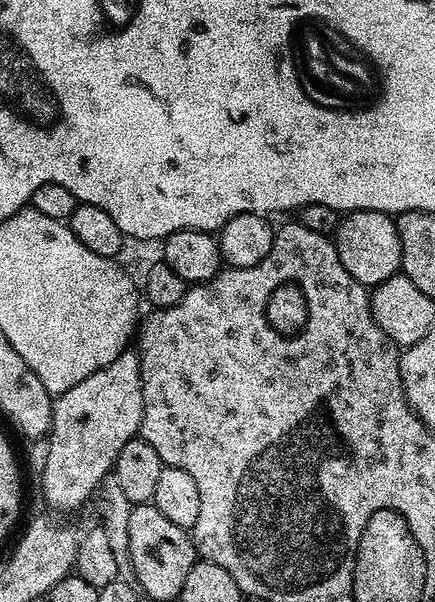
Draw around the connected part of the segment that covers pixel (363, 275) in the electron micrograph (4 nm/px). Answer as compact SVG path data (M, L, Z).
M365 211L346 214L333 234L335 250L341 259L341 267L357 279L357 283L374 287L385 279L396 276L401 269L401 239L395 226L395 217L381 211Z

